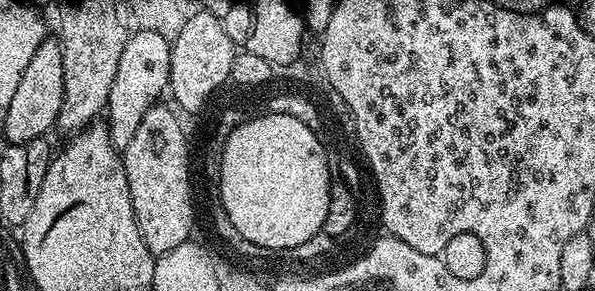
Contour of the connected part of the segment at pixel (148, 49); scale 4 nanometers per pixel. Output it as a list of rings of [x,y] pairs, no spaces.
[[[139,30],[126,36],[123,55],[119,55],[119,67],[115,70],[115,80],[111,82],[111,95],[107,99],[104,112],[109,127],[109,138],[118,151],[123,151],[127,143],[131,143],[139,123],[143,123],[143,115],[147,115],[147,111],[151,111],[151,107],[162,100],[161,92],[164,94],[168,90],[171,71],[170,44],[171,41],[159,31]]]

